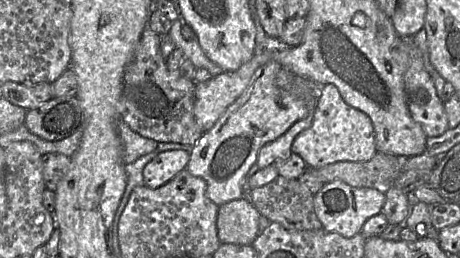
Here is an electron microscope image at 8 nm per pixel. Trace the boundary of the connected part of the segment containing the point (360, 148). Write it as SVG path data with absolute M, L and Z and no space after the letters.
M333 84L318 87L318 100L312 124L293 141L291 151L299 155L308 168L318 169L336 162L366 162L378 152L371 119L348 105Z

